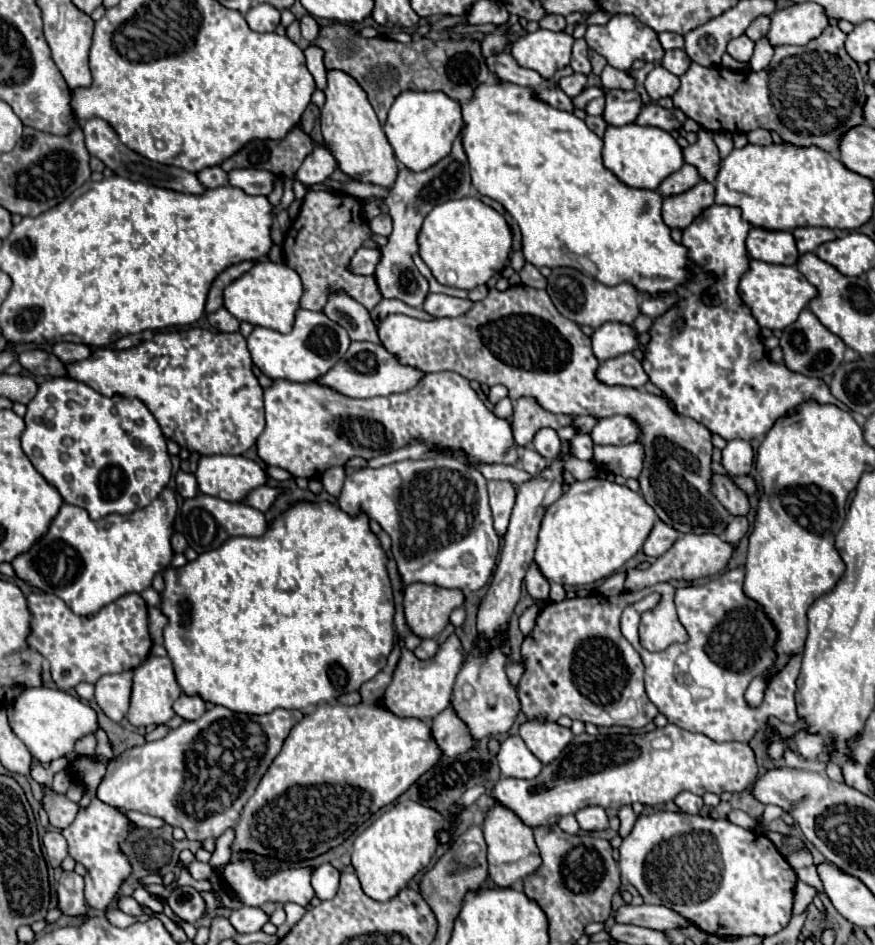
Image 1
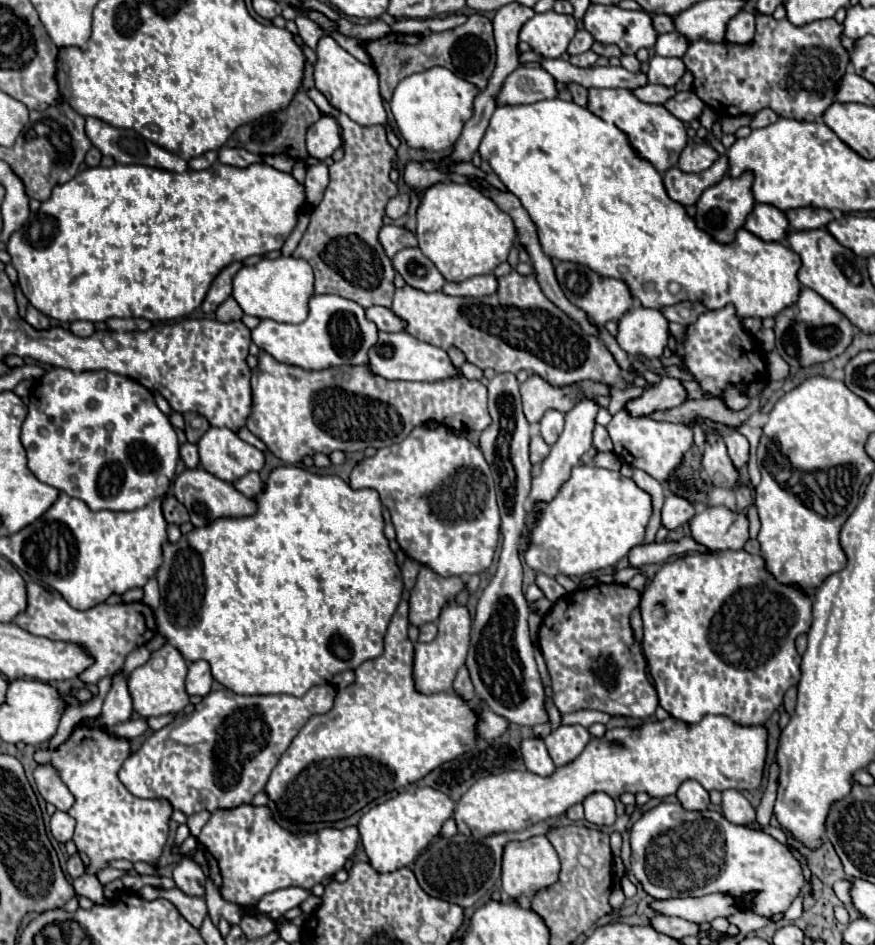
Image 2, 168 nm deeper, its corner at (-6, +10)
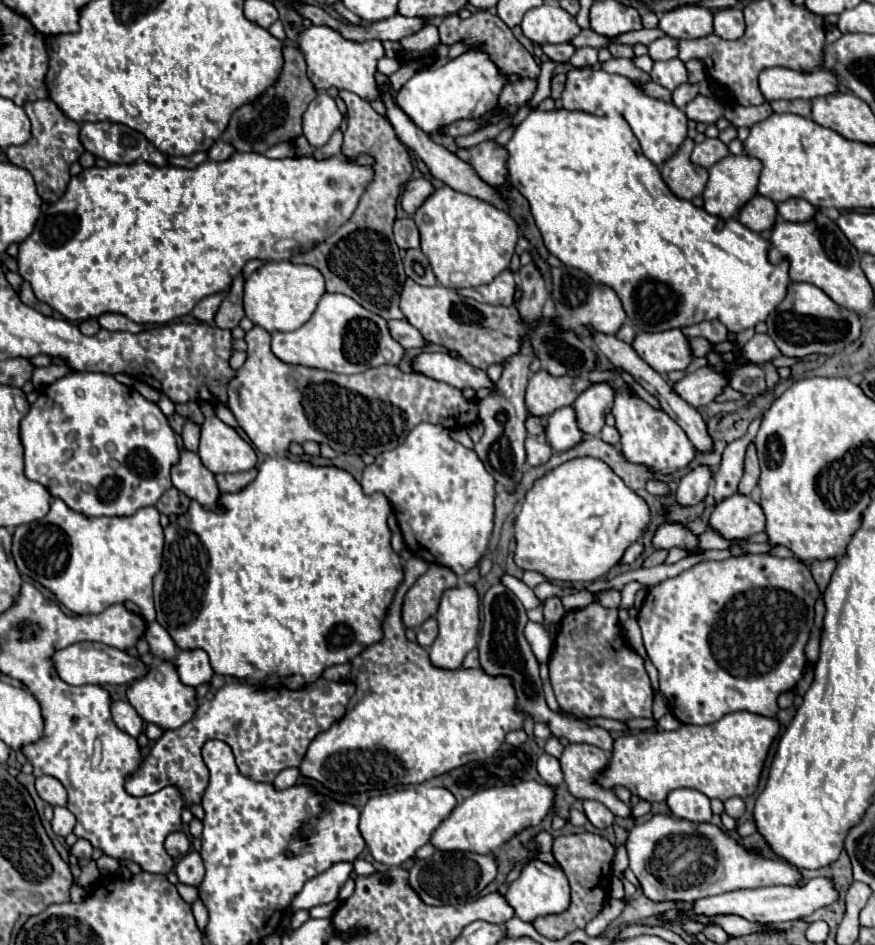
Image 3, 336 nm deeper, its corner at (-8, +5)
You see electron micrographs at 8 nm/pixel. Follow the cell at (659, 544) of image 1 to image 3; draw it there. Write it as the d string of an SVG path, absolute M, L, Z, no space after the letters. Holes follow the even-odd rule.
M699 465L695 469L691 469L687 475L681 477L675 499L679 505L683 507L693 507L697 503L703 501L703 497L707 495L709 483L711 483L711 469L705 465Z

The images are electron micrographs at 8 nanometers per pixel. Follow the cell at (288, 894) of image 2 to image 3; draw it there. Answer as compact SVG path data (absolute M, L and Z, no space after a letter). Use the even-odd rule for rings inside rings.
M335 863L333 867L329 867L329 871L323 871L321 875L309 879L303 891L293 899L291 909L311 909L315 905L335 901L339 897L341 887L347 883L351 871L353 863Z

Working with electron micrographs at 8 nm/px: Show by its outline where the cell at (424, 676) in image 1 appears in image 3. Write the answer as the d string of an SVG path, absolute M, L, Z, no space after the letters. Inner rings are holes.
M469 583L447 589L441 597L441 605L439 605L439 611L435 617L439 621L439 635L429 651L431 661L433 661L433 665L437 665L441 669L457 669L457 667L461 667L465 655L477 645L477 633L479 633L479 623L481 623L477 589Z

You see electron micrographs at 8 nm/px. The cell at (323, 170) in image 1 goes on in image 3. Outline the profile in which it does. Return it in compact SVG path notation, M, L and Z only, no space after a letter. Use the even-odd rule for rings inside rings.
M317 91L317 97L309 103L309 107L307 107L305 115L303 115L303 135L307 137L307 141L313 147L323 147L329 141L331 133L341 125L341 119L343 117L341 117L335 101L329 97L329 93L327 91Z

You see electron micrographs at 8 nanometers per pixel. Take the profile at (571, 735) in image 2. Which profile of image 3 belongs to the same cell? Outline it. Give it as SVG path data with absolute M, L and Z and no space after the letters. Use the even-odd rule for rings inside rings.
M569 743L561 755L567 789L577 799L597 799L617 817L631 817L631 805L623 803L613 789L601 787L597 777L605 771L609 757L605 751L585 743Z

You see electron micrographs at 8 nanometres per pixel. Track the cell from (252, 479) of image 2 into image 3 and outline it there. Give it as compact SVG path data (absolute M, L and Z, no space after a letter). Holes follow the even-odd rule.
M249 469L249 471L243 471L243 473L219 473L215 475L215 481L217 481L217 487L219 491L241 491L245 485L249 485L257 475L257 469Z

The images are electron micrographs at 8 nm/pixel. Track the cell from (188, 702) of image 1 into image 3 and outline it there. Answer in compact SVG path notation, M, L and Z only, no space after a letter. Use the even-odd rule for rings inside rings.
M201 649L179 651L177 659L175 659L175 667L177 667L179 679L185 685L191 685L191 687L199 687L201 683L207 683L213 677L213 669L211 669L209 657Z

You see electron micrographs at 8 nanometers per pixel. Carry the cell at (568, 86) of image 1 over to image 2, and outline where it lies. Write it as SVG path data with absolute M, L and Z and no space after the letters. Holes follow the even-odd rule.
M593 50L589 52L583 52L579 56L571 56L571 64L573 66L579 66L579 68L589 68L589 66L595 66L595 60L597 60L597 54Z

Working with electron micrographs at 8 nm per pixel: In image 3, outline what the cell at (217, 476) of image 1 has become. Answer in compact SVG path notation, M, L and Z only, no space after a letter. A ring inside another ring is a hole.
M199 404L205 417L201 425L199 457L211 473L239 473L257 465L255 449L233 427L225 425L211 404Z

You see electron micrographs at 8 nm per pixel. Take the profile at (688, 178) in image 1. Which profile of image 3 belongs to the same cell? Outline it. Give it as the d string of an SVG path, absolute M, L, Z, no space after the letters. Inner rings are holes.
M705 139L703 143L697 143L695 149L693 149L693 155L691 155L691 161L695 165L701 165L705 169L709 169L713 163L717 163L719 159L723 159L725 155L729 155L729 149L727 145L721 141L721 139Z

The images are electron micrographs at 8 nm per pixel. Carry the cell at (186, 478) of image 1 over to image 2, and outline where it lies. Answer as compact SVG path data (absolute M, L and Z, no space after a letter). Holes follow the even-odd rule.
M183 444L181 446L181 460L183 460L183 464L185 464L185 468L189 468L189 470L193 470L193 468L197 468L199 466L199 452L197 452L197 446L193 446L193 444Z

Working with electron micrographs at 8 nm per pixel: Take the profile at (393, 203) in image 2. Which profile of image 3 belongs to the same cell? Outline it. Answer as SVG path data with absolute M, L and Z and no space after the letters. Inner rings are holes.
M417 177L417 179L411 179L407 185L405 185L405 191L401 195L401 205L403 209L413 215L421 205L423 201L433 193L433 185L427 177Z

